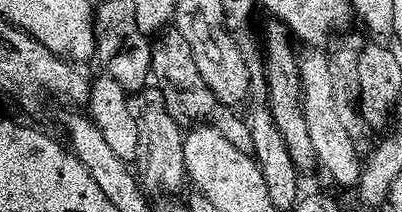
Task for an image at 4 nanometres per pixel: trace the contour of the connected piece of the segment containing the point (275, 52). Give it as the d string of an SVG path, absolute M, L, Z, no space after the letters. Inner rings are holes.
M279 22L262 32L262 55L264 73L266 74L266 90L268 91L268 108L272 111L274 122L282 134L282 142L286 142L286 150L298 170L316 168L318 161L314 154L314 145L310 142L310 133L306 130L306 118L302 114L302 78L298 74L300 57L297 49L292 49L288 27Z

